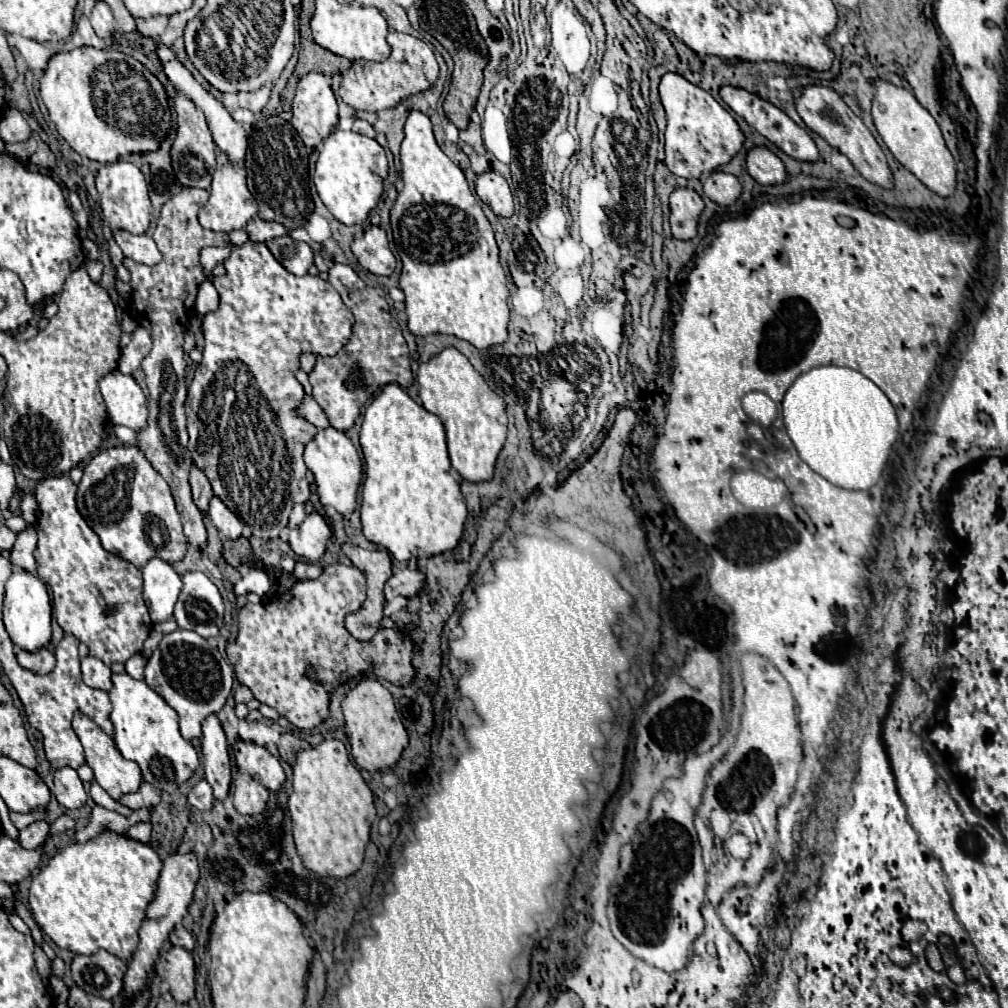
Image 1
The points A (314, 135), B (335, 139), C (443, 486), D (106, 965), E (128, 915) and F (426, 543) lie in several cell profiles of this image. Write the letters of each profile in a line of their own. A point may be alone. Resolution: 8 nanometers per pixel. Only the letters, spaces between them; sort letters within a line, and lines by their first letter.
A
B
C F
D
E

